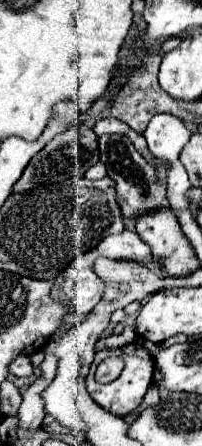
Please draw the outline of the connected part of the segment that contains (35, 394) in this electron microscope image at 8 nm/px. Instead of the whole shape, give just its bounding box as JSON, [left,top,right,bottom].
[17,354,55,428]

